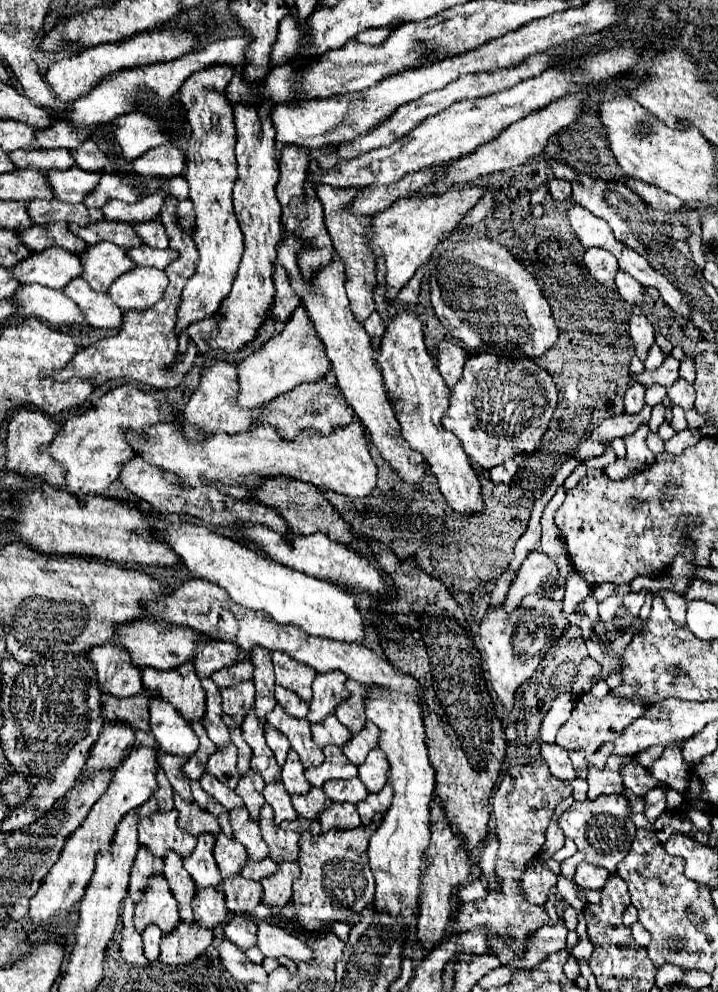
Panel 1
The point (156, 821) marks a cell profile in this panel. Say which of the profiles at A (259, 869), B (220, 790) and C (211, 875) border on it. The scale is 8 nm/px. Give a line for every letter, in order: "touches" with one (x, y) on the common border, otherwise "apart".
A: apart
B: apart
C: touches (193, 849)

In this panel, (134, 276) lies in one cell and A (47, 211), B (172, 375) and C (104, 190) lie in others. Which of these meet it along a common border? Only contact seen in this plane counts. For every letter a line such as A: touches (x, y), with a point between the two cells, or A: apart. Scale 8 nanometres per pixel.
A: apart
B: touches (161, 297)
C: apart

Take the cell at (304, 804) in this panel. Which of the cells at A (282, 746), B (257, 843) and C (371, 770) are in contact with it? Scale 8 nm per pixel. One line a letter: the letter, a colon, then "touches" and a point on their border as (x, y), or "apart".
A: apart
B: apart
C: apart

